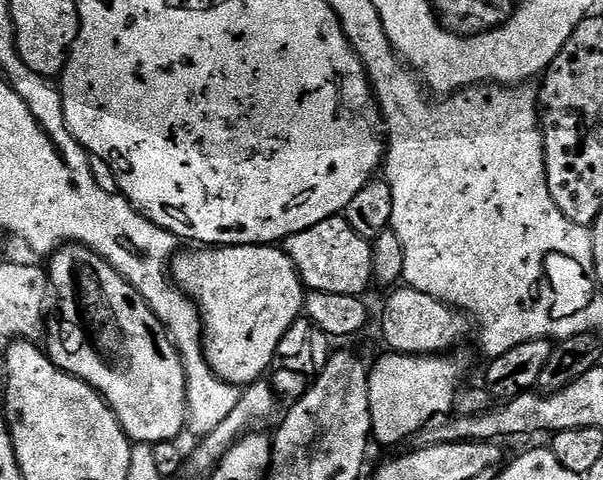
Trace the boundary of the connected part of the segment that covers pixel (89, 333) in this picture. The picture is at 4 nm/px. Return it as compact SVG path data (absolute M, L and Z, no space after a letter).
M66 244L58 246L48 259L47 275L52 297L57 302L57 318L50 317L43 335L43 346L49 358L63 372L82 378L91 388L103 396L103 400L115 412L123 432L130 443L171 442L180 439L181 429L187 426L187 384L181 352L177 349L169 331L151 312L147 300L107 260L100 258L86 246Z

